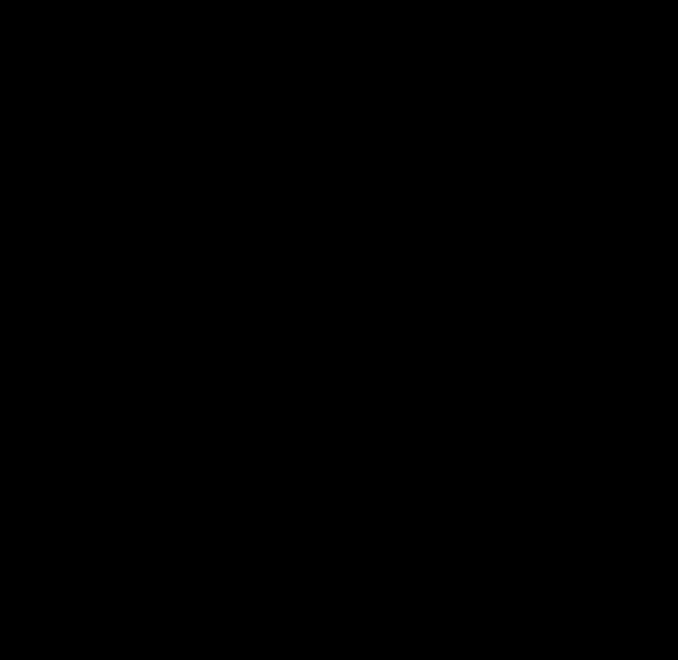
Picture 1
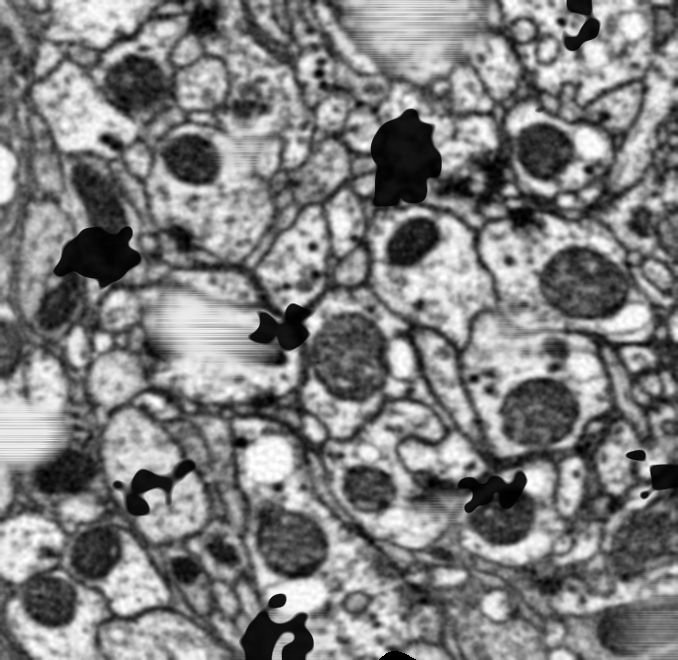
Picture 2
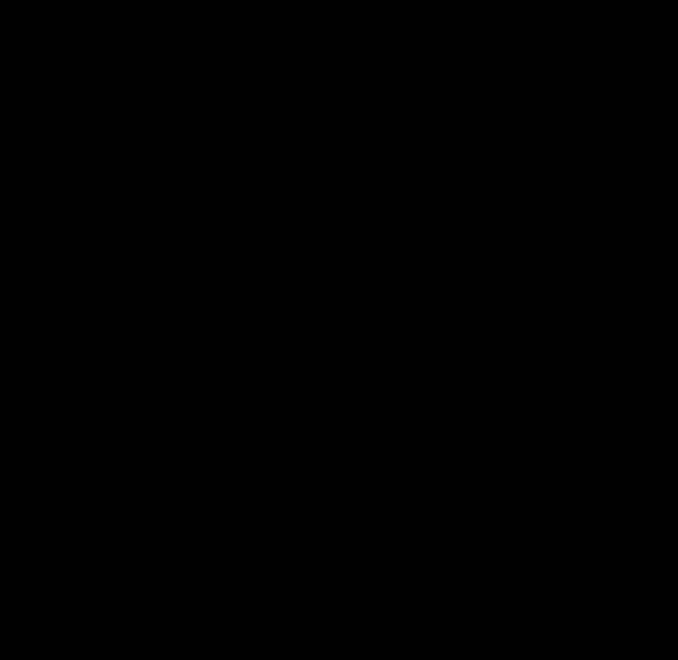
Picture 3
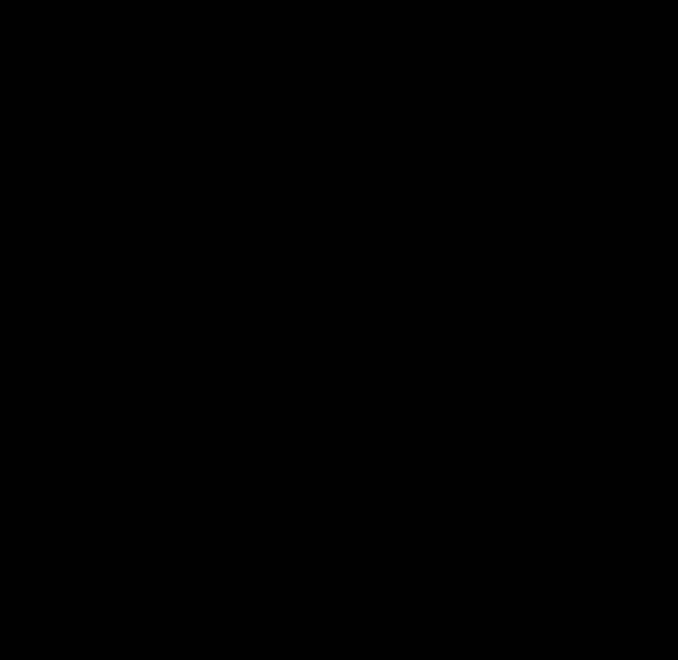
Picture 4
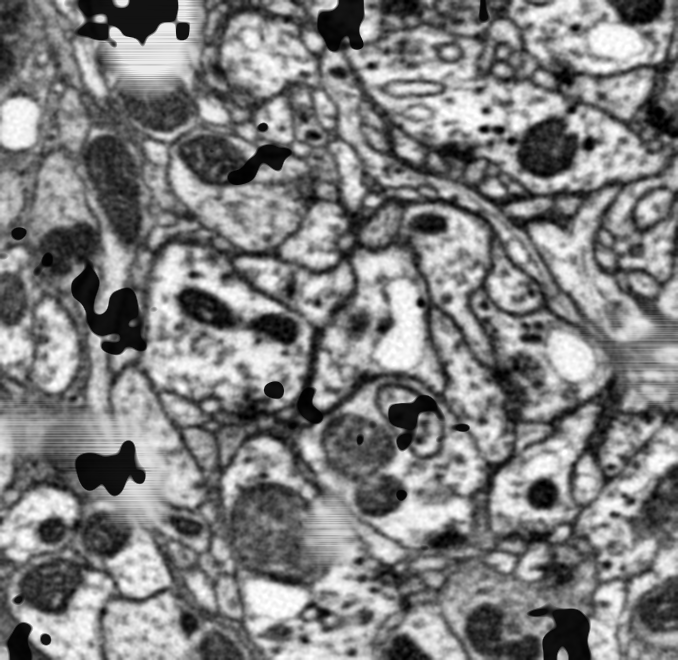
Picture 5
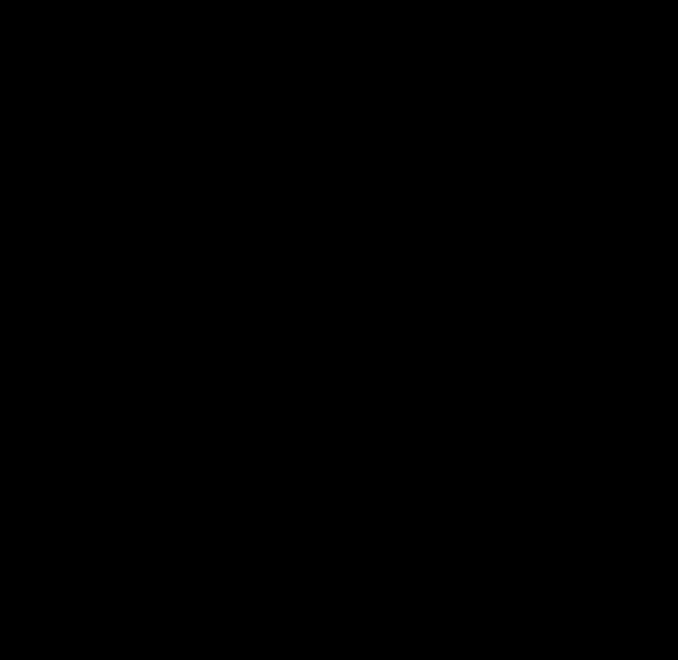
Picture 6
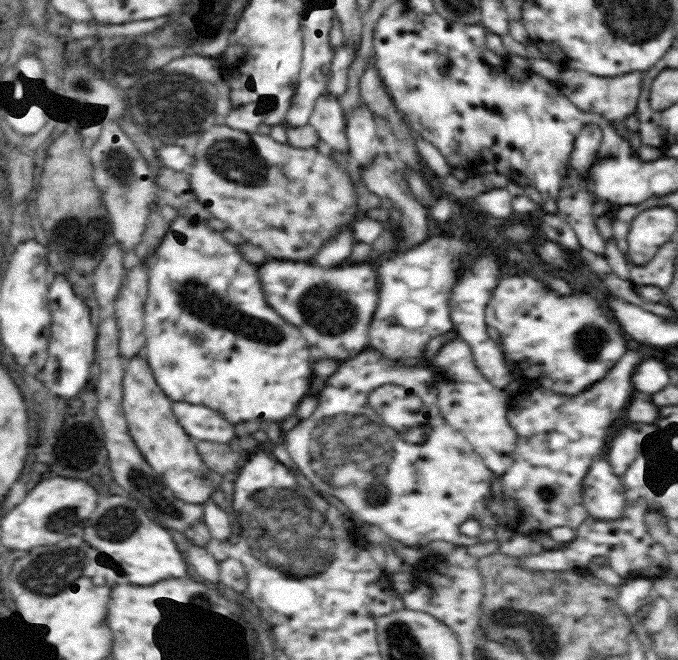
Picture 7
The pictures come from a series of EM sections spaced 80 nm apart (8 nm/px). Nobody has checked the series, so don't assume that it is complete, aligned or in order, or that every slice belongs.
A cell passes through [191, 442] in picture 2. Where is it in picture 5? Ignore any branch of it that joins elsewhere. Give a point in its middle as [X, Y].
[202, 445]

